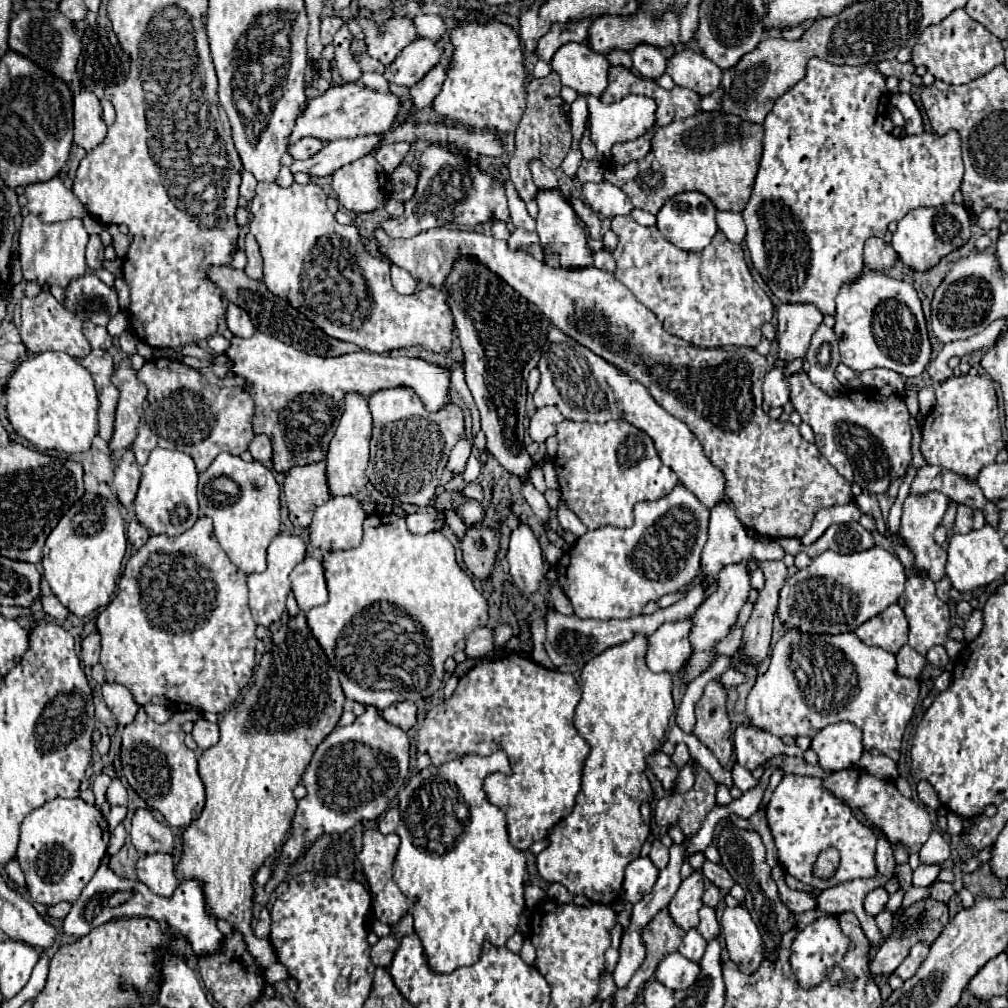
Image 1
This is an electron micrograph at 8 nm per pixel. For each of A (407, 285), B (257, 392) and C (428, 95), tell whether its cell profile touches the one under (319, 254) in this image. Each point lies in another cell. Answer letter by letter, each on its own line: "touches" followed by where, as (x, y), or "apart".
A: touches (395, 288)
B: touches (375, 352)
C: apart

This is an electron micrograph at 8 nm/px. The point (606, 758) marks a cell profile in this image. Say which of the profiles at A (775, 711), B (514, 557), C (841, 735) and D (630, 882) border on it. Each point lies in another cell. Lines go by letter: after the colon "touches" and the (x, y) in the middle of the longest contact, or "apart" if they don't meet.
A: apart
B: apart
C: apart
D: touches (623, 876)

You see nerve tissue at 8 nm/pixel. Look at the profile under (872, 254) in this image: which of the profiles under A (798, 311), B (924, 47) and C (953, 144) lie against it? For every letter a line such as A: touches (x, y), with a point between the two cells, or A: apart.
A: apart
B: apart
C: touches (863, 247)

